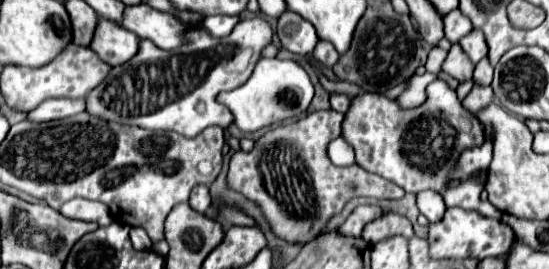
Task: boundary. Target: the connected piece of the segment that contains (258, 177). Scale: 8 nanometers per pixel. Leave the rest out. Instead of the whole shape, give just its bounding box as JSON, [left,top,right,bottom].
[226,109,404,245]

